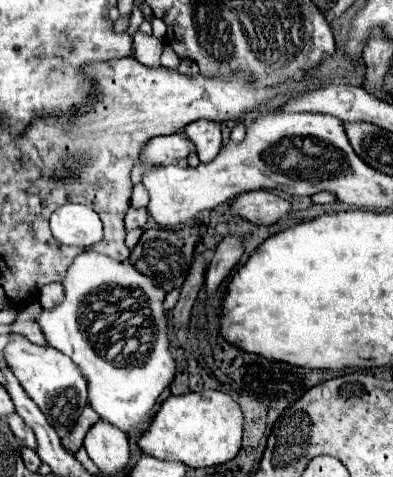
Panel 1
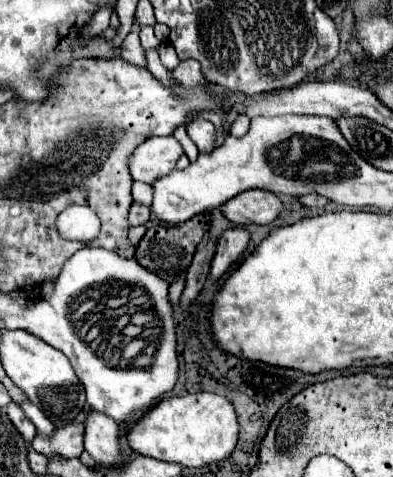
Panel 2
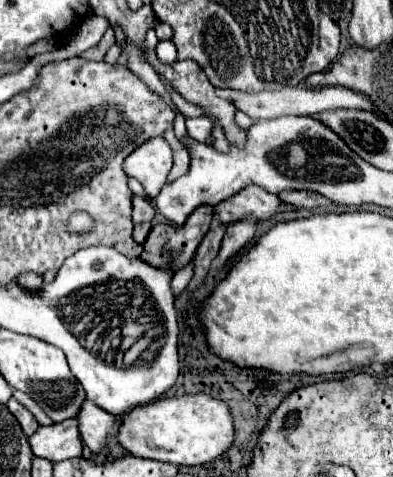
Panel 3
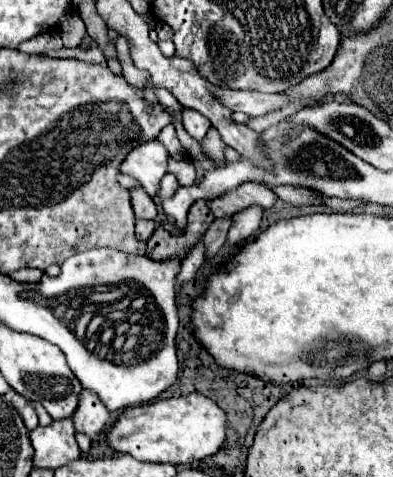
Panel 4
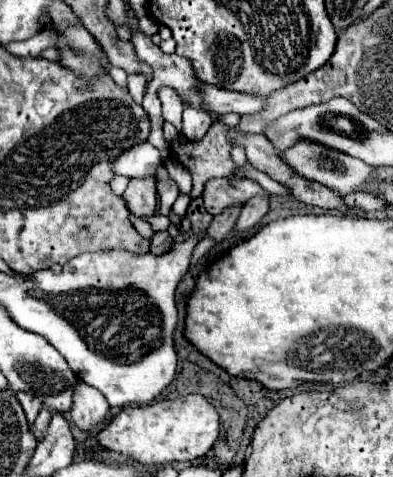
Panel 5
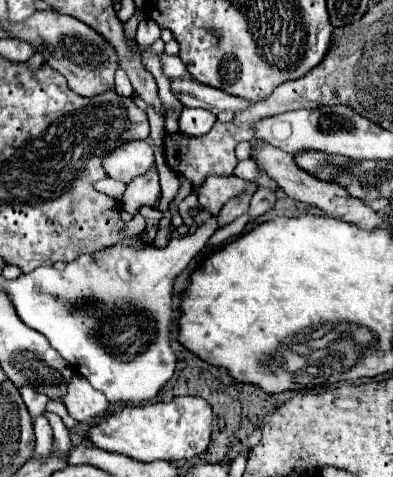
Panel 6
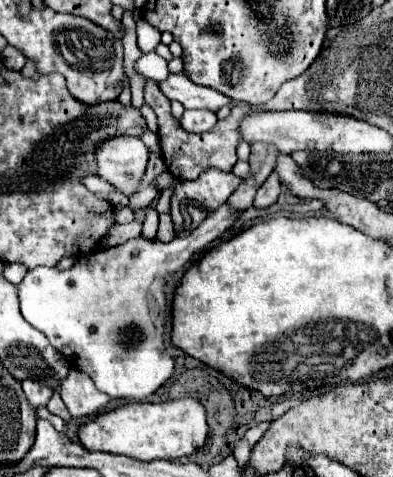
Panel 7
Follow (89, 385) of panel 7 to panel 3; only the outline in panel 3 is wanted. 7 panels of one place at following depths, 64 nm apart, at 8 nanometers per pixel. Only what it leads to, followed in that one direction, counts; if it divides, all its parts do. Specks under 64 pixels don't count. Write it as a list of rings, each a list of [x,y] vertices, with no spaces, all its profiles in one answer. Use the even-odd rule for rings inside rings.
[[[84,400],[78,412],[78,430],[92,452],[100,452],[104,448],[106,436],[110,434],[112,426],[114,426],[112,414],[104,412],[102,408],[96,408],[92,400]]]

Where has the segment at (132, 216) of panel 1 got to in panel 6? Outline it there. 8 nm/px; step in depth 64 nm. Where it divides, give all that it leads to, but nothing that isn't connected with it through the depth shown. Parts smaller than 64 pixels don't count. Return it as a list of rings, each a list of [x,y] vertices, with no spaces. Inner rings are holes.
[[[152,166],[146,174],[138,176],[132,184],[126,186],[124,198],[122,198],[122,208],[126,212],[138,214],[142,206],[156,206],[160,198],[160,182],[158,182],[158,170]]]

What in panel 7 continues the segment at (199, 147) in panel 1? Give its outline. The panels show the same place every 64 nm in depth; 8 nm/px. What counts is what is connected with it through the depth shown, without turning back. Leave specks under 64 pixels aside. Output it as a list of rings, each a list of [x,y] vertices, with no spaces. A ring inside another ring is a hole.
[[[184,110],[180,124],[188,132],[206,132],[208,128],[214,128],[216,120],[216,114],[208,110]]]

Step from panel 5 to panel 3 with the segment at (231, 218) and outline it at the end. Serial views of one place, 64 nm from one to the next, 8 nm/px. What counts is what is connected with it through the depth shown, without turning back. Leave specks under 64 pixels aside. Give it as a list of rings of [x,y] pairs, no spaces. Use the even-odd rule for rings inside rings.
[[[214,224],[208,230],[208,234],[204,236],[204,240],[202,240],[202,244],[196,250],[196,256],[194,256],[194,264],[196,264],[194,266],[194,278],[188,284],[188,290],[196,290],[202,284],[202,280],[204,280],[204,276],[206,276],[212,260],[216,258],[218,250],[220,250],[224,232],[226,232],[226,224]]]

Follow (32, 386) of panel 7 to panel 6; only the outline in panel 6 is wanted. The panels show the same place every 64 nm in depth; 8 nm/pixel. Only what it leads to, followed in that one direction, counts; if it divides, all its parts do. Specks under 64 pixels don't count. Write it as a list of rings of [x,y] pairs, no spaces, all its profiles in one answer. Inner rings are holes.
[[[22,386],[20,388],[20,392],[22,392],[22,398],[24,398],[24,402],[26,402],[26,406],[28,406],[28,412],[30,412],[30,416],[32,418],[36,418],[36,416],[40,416],[44,410],[46,410],[46,404],[48,404],[48,396],[46,394],[40,394],[40,392],[36,392],[32,386]]]

